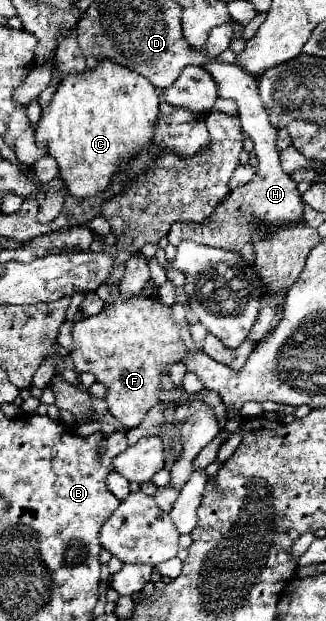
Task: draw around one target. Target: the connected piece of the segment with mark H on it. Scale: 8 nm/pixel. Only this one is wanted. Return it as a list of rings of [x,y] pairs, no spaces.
[[[208,60],[204,64],[204,68],[216,80],[220,96],[232,98],[238,104],[242,130],[254,142],[254,154],[256,154],[260,164],[258,164],[256,176],[248,184],[232,190],[228,194],[228,198],[220,206],[216,206],[216,210],[204,222],[200,222],[200,224],[194,224],[194,222],[192,224],[190,222],[172,224],[172,228],[168,232],[168,242],[178,246],[180,240],[194,240],[198,244],[206,244],[206,246],[214,246],[214,248],[222,248],[222,250],[232,250],[232,252],[240,254],[245,262],[253,264],[255,254],[252,234],[250,234],[252,221],[260,220],[274,227],[284,224],[292,226],[292,224],[304,222],[304,202],[302,202],[300,192],[296,188],[298,184],[280,166],[280,150],[276,150],[278,130],[270,124],[268,112],[262,106],[256,78],[238,64],[222,64],[218,60]]]

